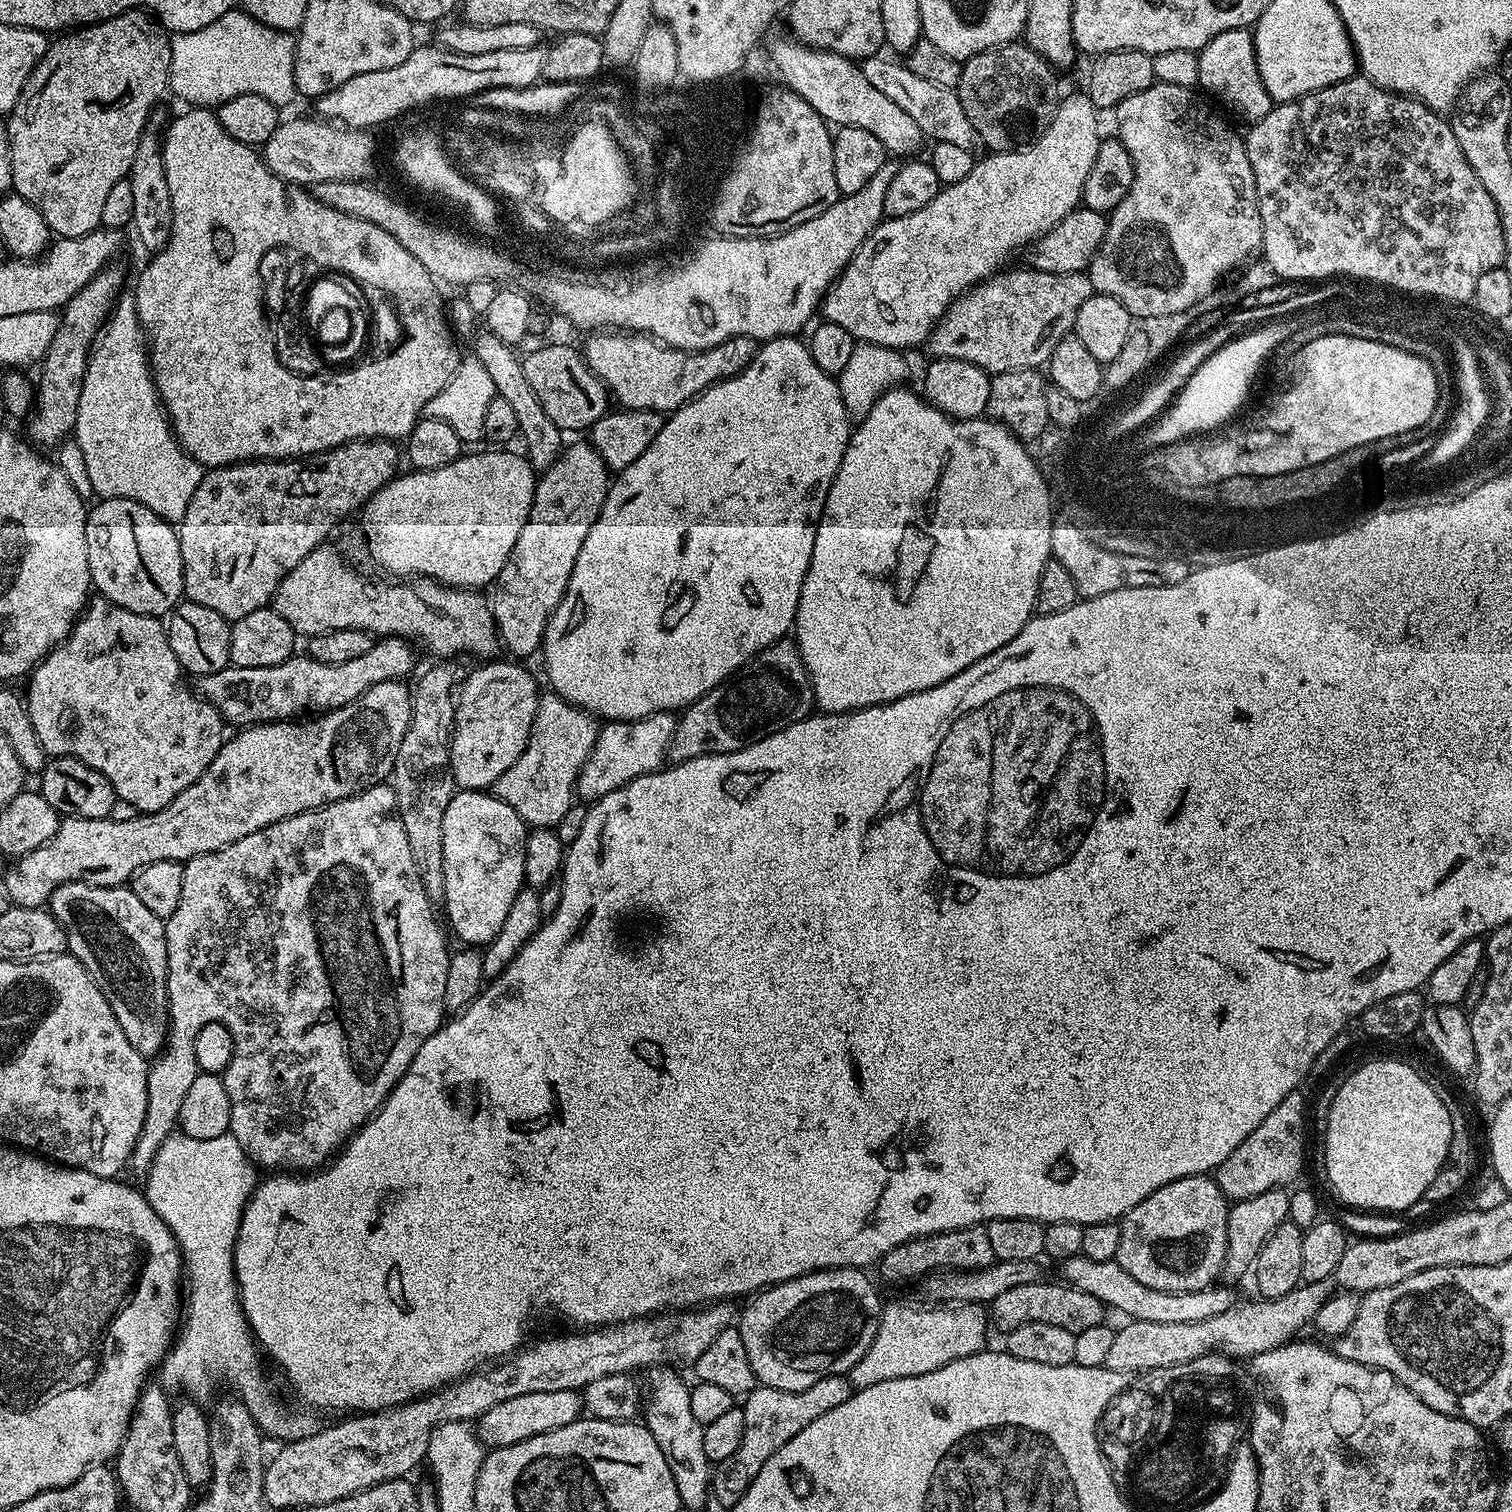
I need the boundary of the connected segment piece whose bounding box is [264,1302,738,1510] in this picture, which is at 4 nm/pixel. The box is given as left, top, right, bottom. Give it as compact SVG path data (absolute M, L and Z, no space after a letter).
M713 1302L699 1310L672 1310L667 1314L657 1314L642 1320L630 1320L627 1324L584 1330L576 1334L580 1336L556 1336L553 1340L542 1340L538 1344L529 1343L503 1362L470 1372L464 1379L457 1380L456 1383L449 1384L419 1400L409 1400L407 1404L400 1404L397 1408L385 1408L382 1412L352 1414L349 1415L349 1420L344 1420L341 1424L332 1424L329 1428L321 1427L306 1438L287 1441L281 1447L284 1449L273 1460L271 1457L264 1469L264 1503L269 1509L302 1510L306 1506L338 1502L338 1498L346 1498L350 1494L361 1492L370 1486L378 1486L382 1482L411 1477L411 1472L419 1464L425 1463L430 1434L434 1434L438 1426L459 1420L479 1421L480 1415L490 1410L490 1406L498 1406L498 1402L506 1402L506 1398L554 1390L574 1392L610 1374L635 1373L635 1368L648 1370L653 1366L695 1365L696 1360L702 1358L702 1354L709 1348L710 1342L714 1342L714 1338L718 1338L718 1334L722 1334L722 1330L726 1330L733 1323L738 1312L734 1305L732 1302Z

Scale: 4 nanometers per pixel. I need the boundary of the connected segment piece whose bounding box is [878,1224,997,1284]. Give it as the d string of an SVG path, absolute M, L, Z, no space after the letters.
M975 1224L962 1230L939 1232L933 1236L920 1236L917 1240L908 1240L902 1246L894 1246L878 1262L880 1276L890 1283L899 1280L915 1282L929 1274L936 1274L939 1268L988 1268L997 1263L993 1248L990 1247L990 1234L987 1227Z

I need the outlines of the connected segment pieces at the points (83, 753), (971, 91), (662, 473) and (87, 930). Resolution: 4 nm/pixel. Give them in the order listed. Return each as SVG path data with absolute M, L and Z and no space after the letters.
M96 598L91 601L81 612L79 620L72 627L72 632L56 648L53 648L35 668L32 669L28 680L28 696L26 692L26 703L30 722L34 726L34 734L38 734L38 742L42 742L42 750L45 757L55 758L58 756L72 756L75 760L81 760L86 766L98 770L108 779L110 786L114 786L117 797L130 802L142 814L162 810L186 786L193 784L201 774L214 762L218 750L224 745L226 739L226 721L218 714L218 710L208 700L201 698L195 691L192 692L184 685L185 677L174 650L170 650L170 642L165 625L155 616L143 616L134 614L125 608L119 608L117 604L103 598Z
M1023 42L987 48L985 52L974 54L969 60L963 61L960 81L954 91L962 102L966 117L980 135L981 145L985 149L988 147L992 152L1014 152L1027 148L1047 130L1054 114L1060 109L1062 99L1062 91L1056 85L1055 74L1057 75L1053 65Z
M780 336L776 340L763 341L757 347L754 359L737 376L730 376L727 380L720 380L717 384L712 385L711 388L701 392L695 400L684 404L671 413L665 419L662 430L658 430L654 442L650 442L650 446L646 446L646 454L642 454L634 462L630 462L630 466L619 469L617 476L620 477L617 480L615 477L609 483L606 502L598 514L594 526L590 526L590 534L586 534L586 542L582 542L582 550L578 550L578 558L574 562L574 570L570 574L570 582L566 586L566 594L562 598L562 602L554 610L554 614L544 631L542 657L544 656L544 668L548 671L548 680L552 683L549 684L551 691L555 692L557 696L561 696L566 702L570 702L575 708L583 708L584 711L591 712L597 718L605 716L603 719L608 722L614 720L641 720L647 716L652 716L655 712L675 713L677 710L689 708L698 698L702 698L710 690L720 687L749 660L759 656L765 648L771 648L779 640L785 639L789 635L790 629L796 623L796 611L798 610L798 598L802 590L802 582L804 581L806 570L810 566L810 554L814 554L816 527L820 525L820 515L826 506L826 494L830 494L830 486L838 474L838 466L842 462L842 454L846 454L846 446L848 445L848 440L852 437L853 427L853 421L850 419L849 412L843 404L837 377L826 374L826 370L822 370L822 366L818 366L818 362L814 362L807 343L796 336Z
M75 880L54 889L47 907L64 928L64 933L68 939L67 951L78 962L82 962L84 969L92 975L94 982L102 990L106 1002L110 1002L110 1010L114 1010L114 1018L118 1018L118 1026L122 1026L122 1034L126 1034L126 1038L130 1038L130 1046L134 1046L134 1050L141 1052L145 1058L155 1057L163 1049L168 1038L168 959L166 958L166 938L164 937L165 921L158 919L154 914L150 914L150 910L146 910L146 906L142 906L142 902L138 902L138 898L128 886L103 888Z

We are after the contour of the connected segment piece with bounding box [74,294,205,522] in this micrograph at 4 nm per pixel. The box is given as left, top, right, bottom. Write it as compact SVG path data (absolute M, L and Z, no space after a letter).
M121 295L117 300L88 353L74 439L85 455L90 486L97 497L120 496L124 500L136 500L169 522L178 522L183 518L190 498L194 498L194 490L198 490L198 482L202 482L204 477L205 469L181 448L160 402L160 395L156 393L150 352L142 335L140 320L136 317L136 301L131 295Z

